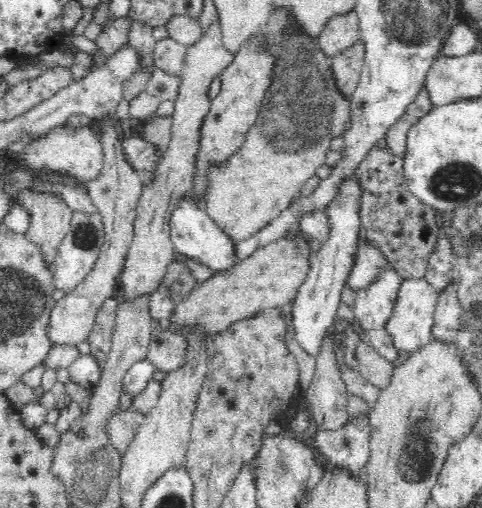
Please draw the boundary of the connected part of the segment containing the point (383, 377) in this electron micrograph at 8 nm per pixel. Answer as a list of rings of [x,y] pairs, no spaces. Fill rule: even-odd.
[[[360,341],[354,346],[357,370],[370,383],[385,386],[391,381],[394,368],[379,356],[376,349],[367,342]]]

